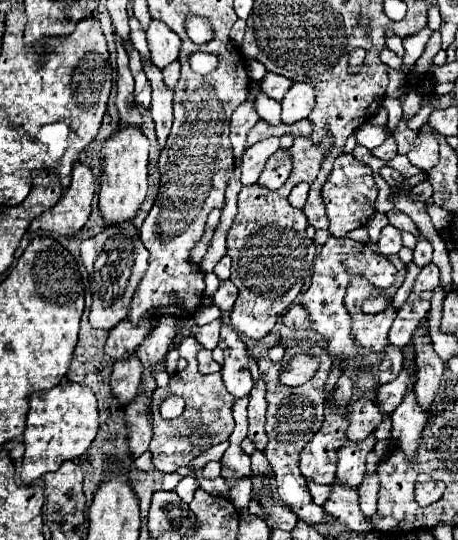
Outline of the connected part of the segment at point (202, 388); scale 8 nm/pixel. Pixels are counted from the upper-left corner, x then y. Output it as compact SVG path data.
M193 337L183 339L183 343L179 345L179 355L183 359L187 359L187 367L181 373L175 373L169 381L167 391L173 395L179 395L185 399L185 411L181 417L177 419L163 419L159 415L159 401L157 401L157 393L153 397L153 439L149 445L151 451L151 459L157 471L161 473L173 473L179 467L187 467L191 459L195 459L199 453L203 453L205 449L223 443L229 439L229 435L233 433L233 417L231 417L231 405L233 399L221 379L221 373L213 373L213 375L201 375L197 369L197 351L201 347L195 343Z

